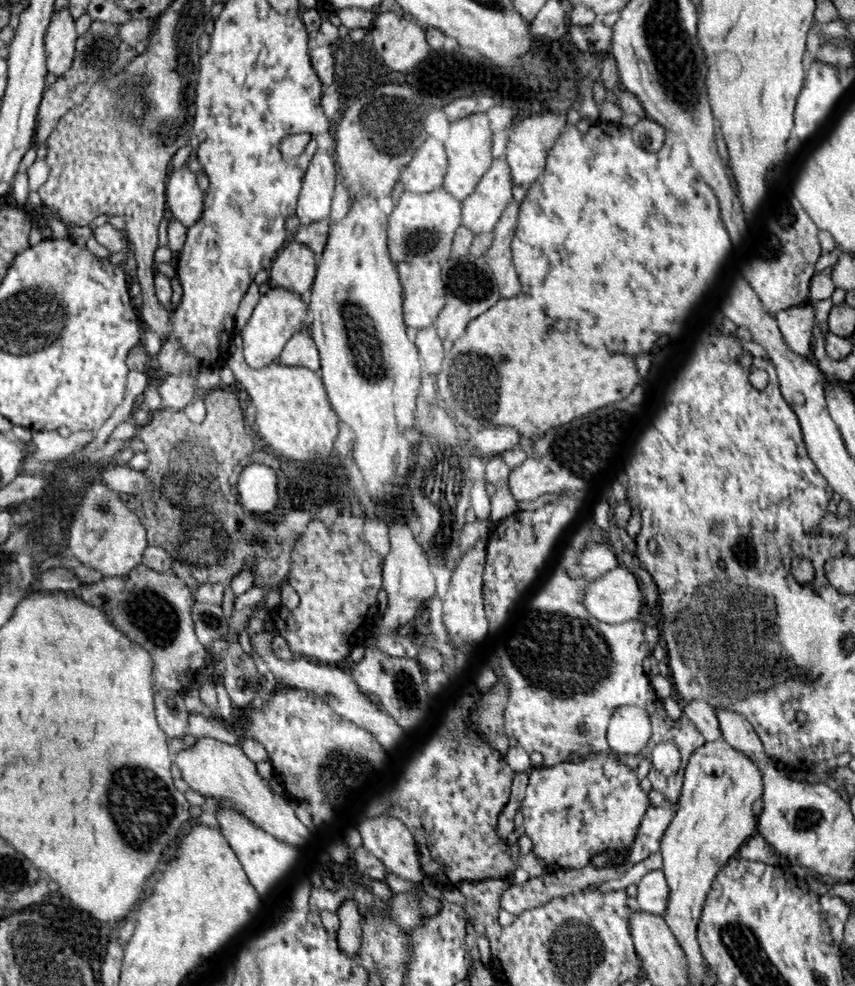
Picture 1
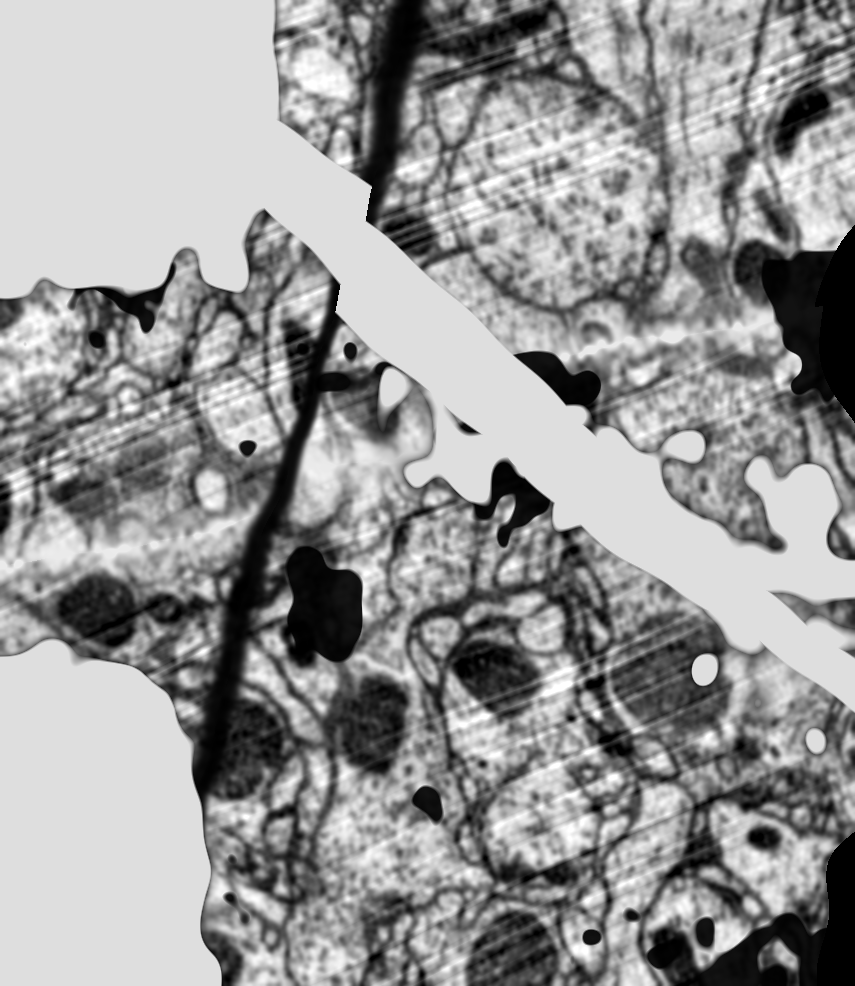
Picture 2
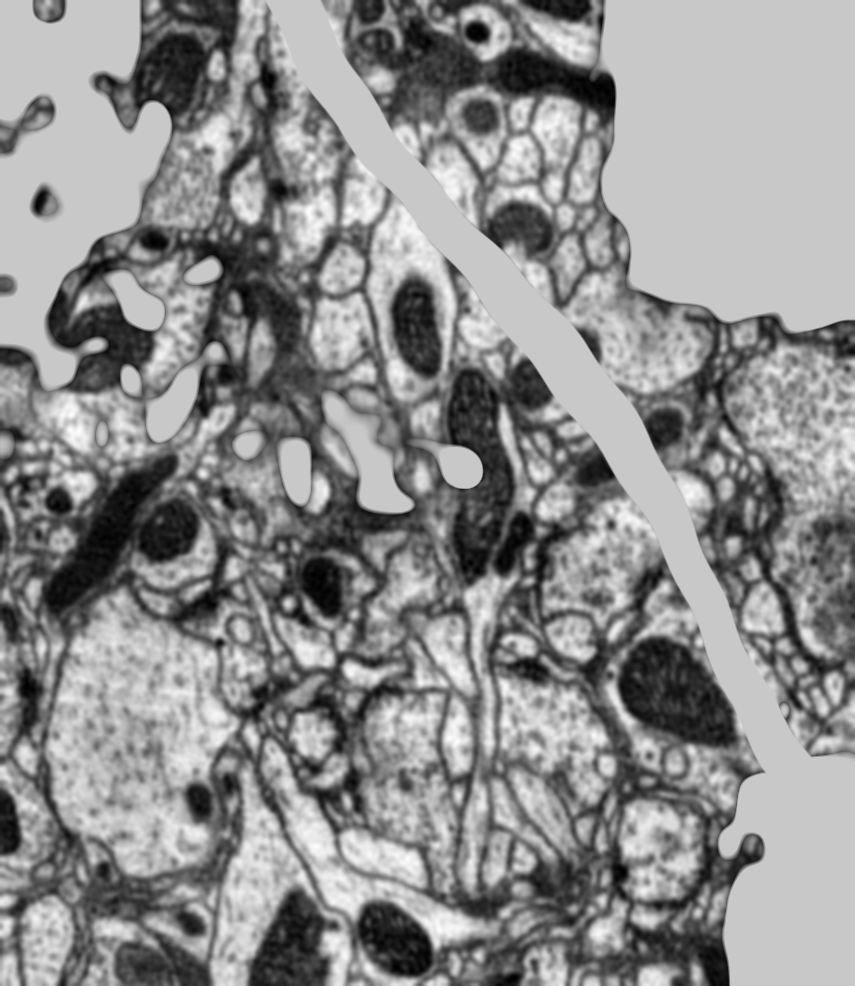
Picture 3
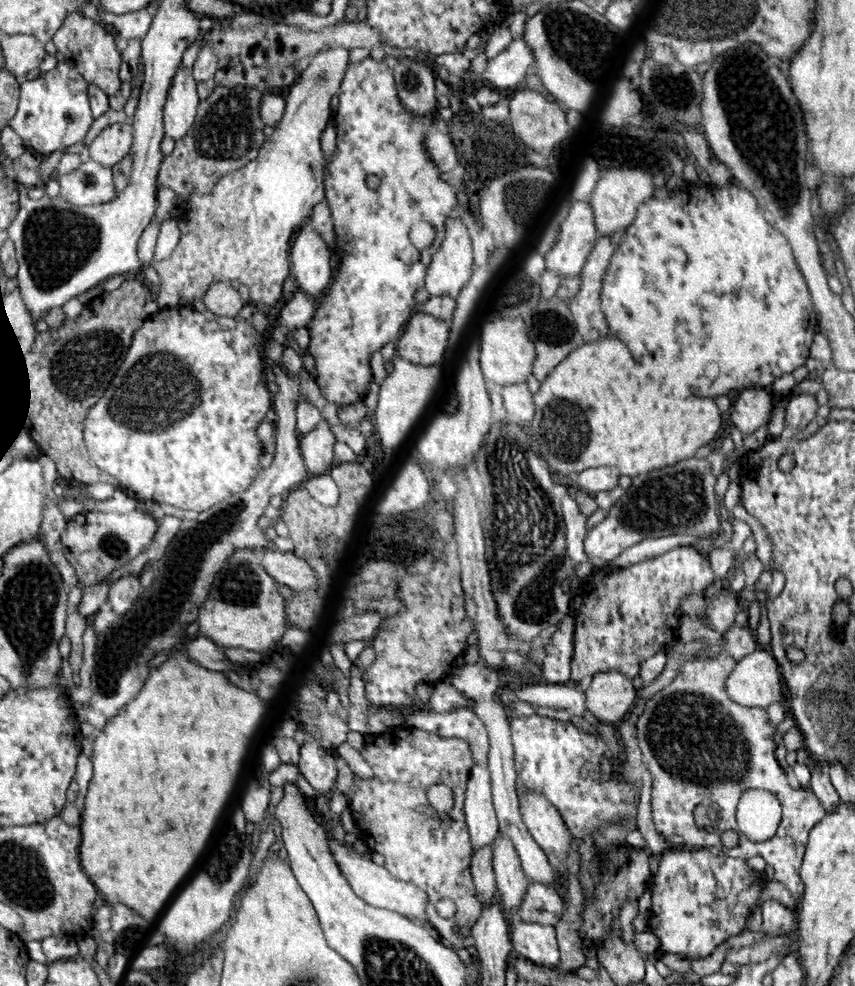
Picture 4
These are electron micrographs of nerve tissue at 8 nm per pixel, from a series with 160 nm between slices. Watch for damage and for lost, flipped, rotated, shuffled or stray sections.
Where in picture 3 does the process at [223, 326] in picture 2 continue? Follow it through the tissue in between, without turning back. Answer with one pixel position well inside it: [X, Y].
[343, 330]

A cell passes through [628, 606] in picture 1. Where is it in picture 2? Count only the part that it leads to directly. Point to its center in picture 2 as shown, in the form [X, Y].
[545, 634]

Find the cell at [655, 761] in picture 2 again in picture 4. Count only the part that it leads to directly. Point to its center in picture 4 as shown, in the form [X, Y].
[820, 785]

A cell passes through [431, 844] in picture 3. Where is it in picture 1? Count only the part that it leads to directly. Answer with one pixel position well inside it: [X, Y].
[330, 766]

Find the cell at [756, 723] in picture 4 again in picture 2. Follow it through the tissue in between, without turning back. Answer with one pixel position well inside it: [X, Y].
[499, 697]

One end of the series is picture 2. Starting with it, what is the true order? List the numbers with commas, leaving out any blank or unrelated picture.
2, 1, 4, 3

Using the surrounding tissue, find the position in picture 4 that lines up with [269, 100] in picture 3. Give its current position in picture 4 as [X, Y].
[348, 155]

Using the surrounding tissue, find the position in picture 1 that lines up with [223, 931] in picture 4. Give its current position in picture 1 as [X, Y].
[145, 879]

